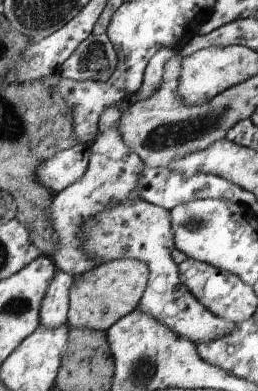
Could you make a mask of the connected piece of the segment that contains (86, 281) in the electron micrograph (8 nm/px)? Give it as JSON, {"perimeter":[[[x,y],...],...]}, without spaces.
{"perimeter":[[[121,258],[100,264],[83,275],[77,275],[69,289],[67,325],[106,332],[118,319],[138,307],[149,281],[149,272],[147,263]]]}

